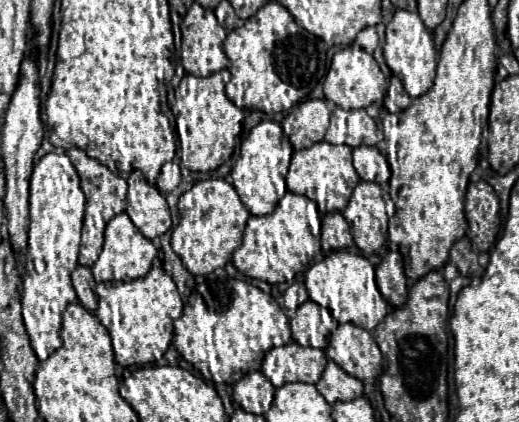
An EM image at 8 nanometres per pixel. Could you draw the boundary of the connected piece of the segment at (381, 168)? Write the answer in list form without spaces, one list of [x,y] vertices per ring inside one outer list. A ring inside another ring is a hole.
[[[358,146],[352,154],[354,168],[362,180],[378,184],[386,184],[390,180],[390,166],[376,146]]]

